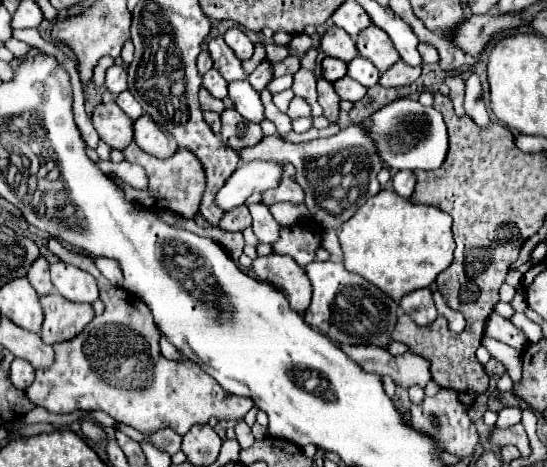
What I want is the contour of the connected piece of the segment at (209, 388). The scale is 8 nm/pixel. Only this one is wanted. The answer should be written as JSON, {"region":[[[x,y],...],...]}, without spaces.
{"region":[[[56,238],[48,240],[48,250],[52,254],[56,254],[60,260],[90,272],[98,280],[100,300],[106,304],[106,310],[102,316],[96,316],[84,328],[84,332],[78,334],[74,340],[54,346],[56,362],[50,368],[36,370],[36,378],[26,390],[26,396],[36,406],[42,406],[52,414],[70,414],[74,410],[102,410],[108,416],[112,416],[116,422],[128,424],[128,426],[140,430],[142,434],[154,434],[156,430],[162,430],[162,428],[170,428],[176,434],[184,434],[186,430],[190,430],[190,426],[206,424],[212,416],[218,420],[242,420],[246,416],[246,412],[254,406],[254,402],[250,398],[228,394],[212,376],[206,376],[206,372],[202,372],[202,368],[198,368],[198,364],[194,364],[192,360],[186,360],[186,356],[182,356],[182,360],[164,358],[160,352],[160,346],[158,346],[160,332],[154,324],[150,308],[146,304],[142,304],[142,300],[138,296],[126,292],[124,288],[112,286],[100,274],[100,270],[96,268],[96,264],[90,256],[82,256],[74,250],[68,250]]]}

